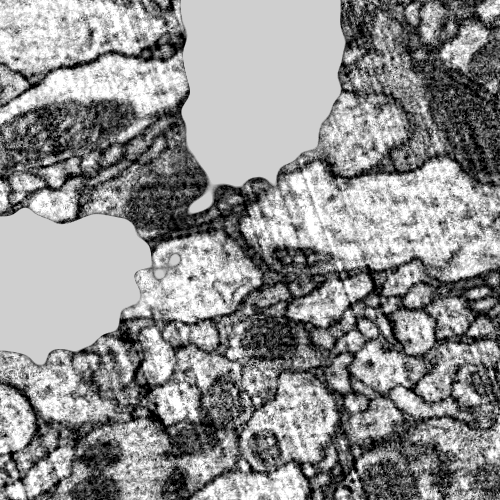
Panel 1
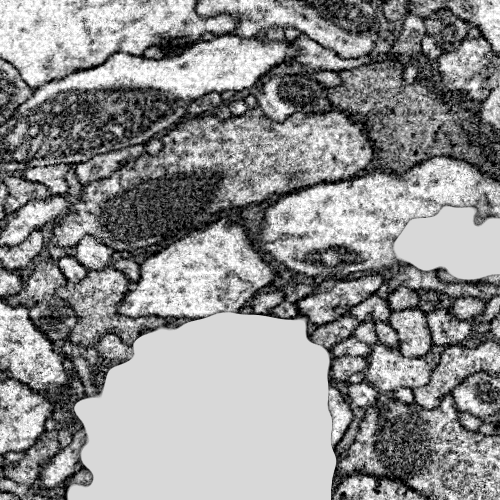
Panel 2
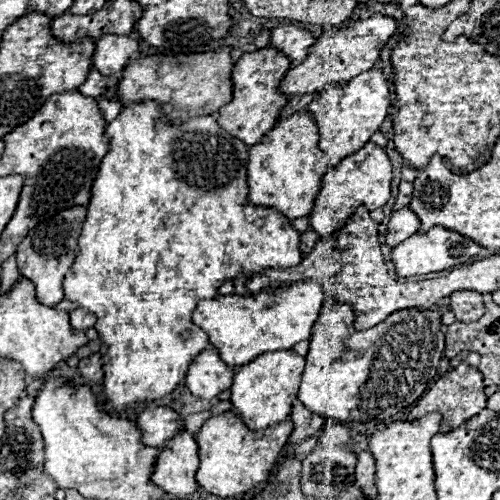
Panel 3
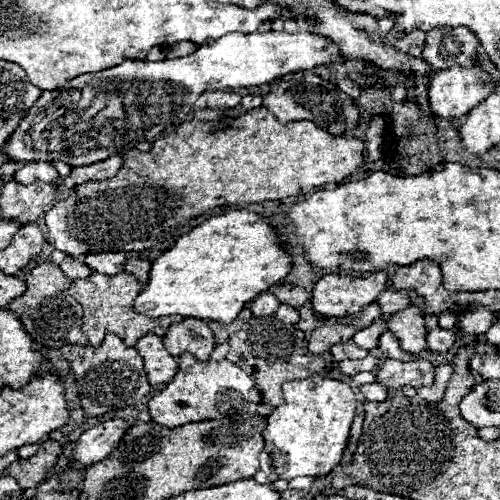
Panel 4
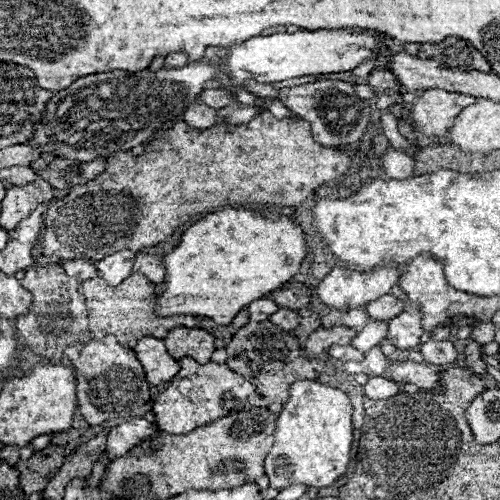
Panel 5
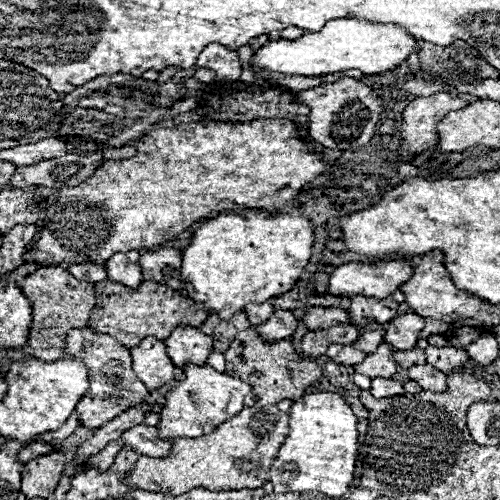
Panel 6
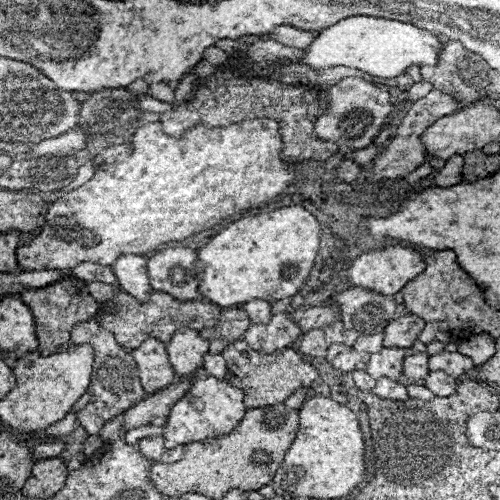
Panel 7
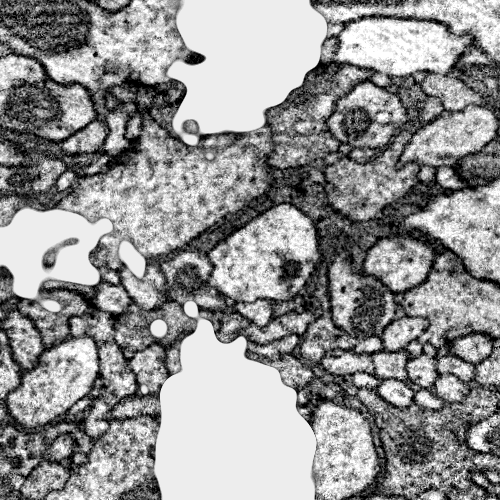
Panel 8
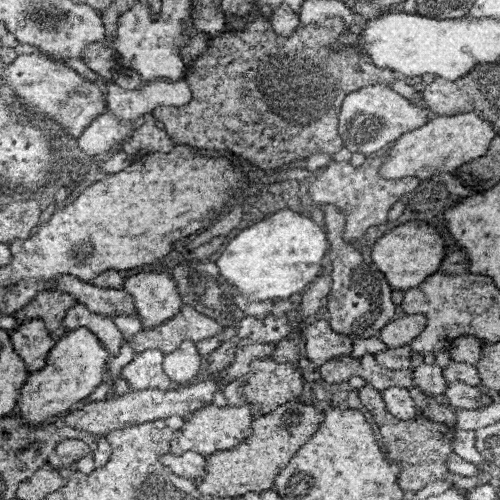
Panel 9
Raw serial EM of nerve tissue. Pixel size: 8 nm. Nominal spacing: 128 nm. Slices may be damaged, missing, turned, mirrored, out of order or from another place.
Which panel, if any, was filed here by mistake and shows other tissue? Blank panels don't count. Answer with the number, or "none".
3

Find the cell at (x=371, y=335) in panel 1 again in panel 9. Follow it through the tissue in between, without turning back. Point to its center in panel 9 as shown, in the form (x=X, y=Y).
(x=367, y=346)

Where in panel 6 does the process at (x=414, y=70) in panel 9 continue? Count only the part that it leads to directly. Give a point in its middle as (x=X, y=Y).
(x=345, y=43)

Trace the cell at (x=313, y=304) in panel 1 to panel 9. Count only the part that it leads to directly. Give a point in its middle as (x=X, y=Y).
(x=407, y=256)

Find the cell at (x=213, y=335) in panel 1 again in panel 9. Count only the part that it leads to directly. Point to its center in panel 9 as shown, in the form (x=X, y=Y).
(x=183, y=365)

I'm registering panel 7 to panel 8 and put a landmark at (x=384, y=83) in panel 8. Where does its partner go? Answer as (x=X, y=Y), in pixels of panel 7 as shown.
(x=384, y=83)

